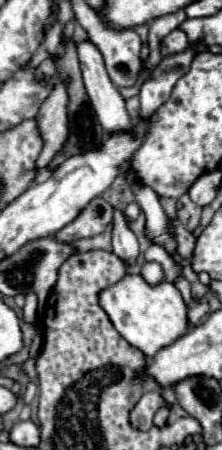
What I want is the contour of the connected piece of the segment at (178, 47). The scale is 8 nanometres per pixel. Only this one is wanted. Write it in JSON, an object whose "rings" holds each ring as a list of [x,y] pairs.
{"rings":[[[177,28],[177,30],[173,30],[173,32],[163,40],[163,44],[161,44],[161,54],[163,54],[163,58],[167,58],[167,56],[173,56],[173,54],[185,52],[187,46],[189,46],[187,36]]]}

